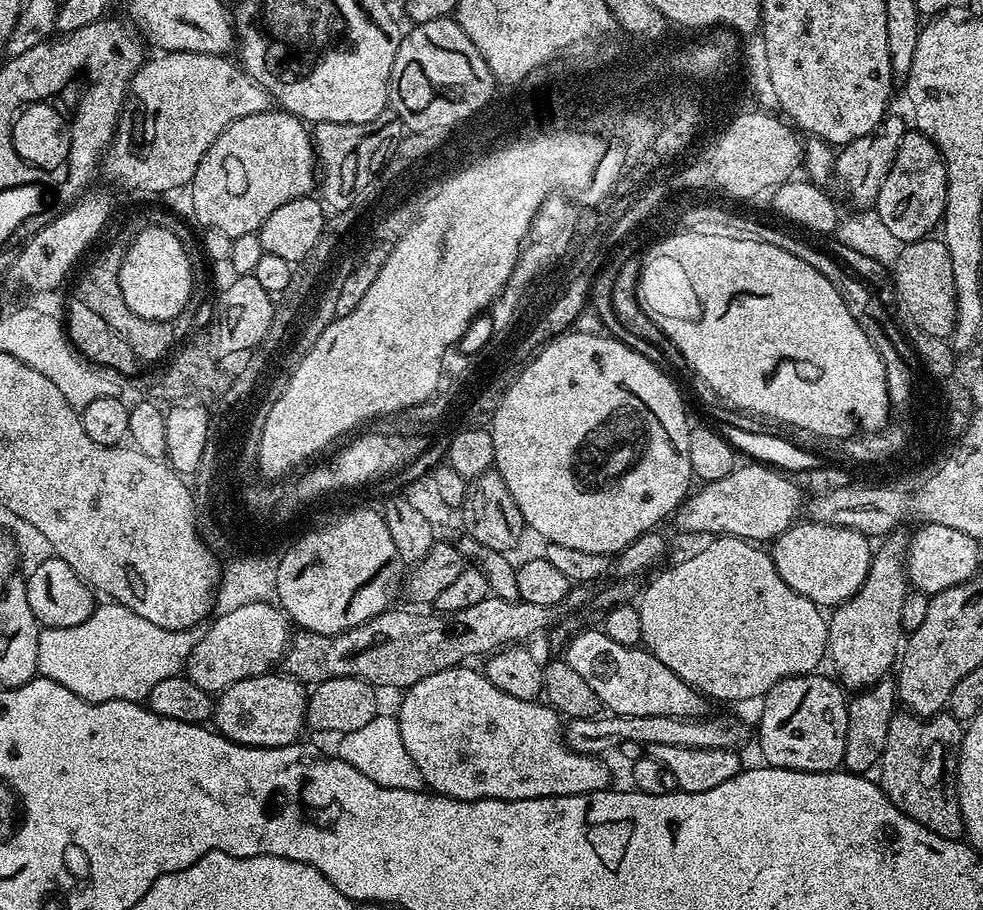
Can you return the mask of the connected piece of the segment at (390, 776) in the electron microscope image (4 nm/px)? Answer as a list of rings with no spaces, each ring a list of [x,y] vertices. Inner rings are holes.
[[[377,714],[370,722],[366,722],[366,726],[353,732],[343,733],[339,740],[339,759],[354,766],[354,770],[366,774],[366,778],[370,778],[378,786],[415,792],[425,787],[422,770],[414,766],[414,758],[410,758],[410,750],[406,750],[406,742],[402,742],[400,722],[395,715]]]

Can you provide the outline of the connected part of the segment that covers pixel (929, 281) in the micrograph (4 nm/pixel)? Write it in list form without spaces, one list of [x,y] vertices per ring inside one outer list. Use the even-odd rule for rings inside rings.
[[[925,238],[923,240],[916,240],[913,244],[903,245],[899,249],[901,252],[897,254],[896,261],[890,264],[890,273],[892,284],[896,288],[896,299],[899,307],[904,307],[904,312],[913,320],[915,327],[919,330],[926,331],[930,335],[941,336],[943,338],[951,337],[956,330],[956,291],[954,290],[954,262],[950,258],[950,250],[946,250],[943,239],[940,238]]]

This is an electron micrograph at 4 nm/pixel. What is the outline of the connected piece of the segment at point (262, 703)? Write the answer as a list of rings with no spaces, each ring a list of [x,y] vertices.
[[[265,674],[234,682],[226,691],[219,693],[214,700],[215,731],[251,748],[281,748],[297,743],[300,731],[305,731],[304,711],[308,705],[308,692],[305,685],[293,680],[287,674]]]

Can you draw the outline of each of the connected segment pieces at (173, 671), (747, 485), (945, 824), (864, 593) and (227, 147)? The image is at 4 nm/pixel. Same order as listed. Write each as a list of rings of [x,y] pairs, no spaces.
[[[104,602],[94,609],[90,618],[86,618],[86,622],[78,622],[78,626],[41,627],[36,670],[43,679],[58,682],[58,686],[66,686],[66,690],[70,690],[78,698],[89,700],[92,704],[111,700],[136,702],[147,697],[148,692],[158,682],[162,682],[162,678],[177,675],[187,665],[188,655],[197,639],[195,631],[171,632],[162,626],[154,626],[154,622],[134,614],[126,606]]]
[[[744,462],[735,468],[726,478],[709,480],[701,483],[685,499],[684,503],[676,509],[674,521],[684,532],[712,532],[713,537],[717,536],[737,536],[740,540],[750,540],[753,542],[771,542],[797,523],[799,514],[802,512],[802,500],[800,504],[800,494],[802,488],[791,482],[786,482],[782,478],[780,470],[775,467],[759,462]]]
[[[907,710],[897,711],[886,734],[884,758],[878,765],[878,783],[886,798],[902,814],[926,826],[926,830],[951,840],[965,835],[960,792],[956,788],[956,761],[960,758],[965,731],[965,725],[947,711],[926,717]]]
[[[897,530],[889,532],[887,536],[879,541],[878,547],[872,553],[872,565],[866,574],[866,582],[856,593],[845,602],[845,604],[835,605],[827,617],[828,622],[828,651],[827,659],[832,660],[836,667],[835,675],[839,683],[848,690],[863,690],[872,687],[873,684],[885,679],[888,672],[893,671],[894,665],[898,660],[898,653],[902,648],[902,598],[910,591],[908,574],[906,571],[906,536],[903,531]]]
[[[283,110],[250,114],[226,126],[226,130],[222,130],[210,150],[206,150],[191,182],[194,194],[192,216],[205,229],[222,230],[230,237],[259,233],[267,216],[274,214],[274,210],[278,210],[278,206],[286,202],[307,197],[313,191],[317,180],[316,149],[305,121]]]

